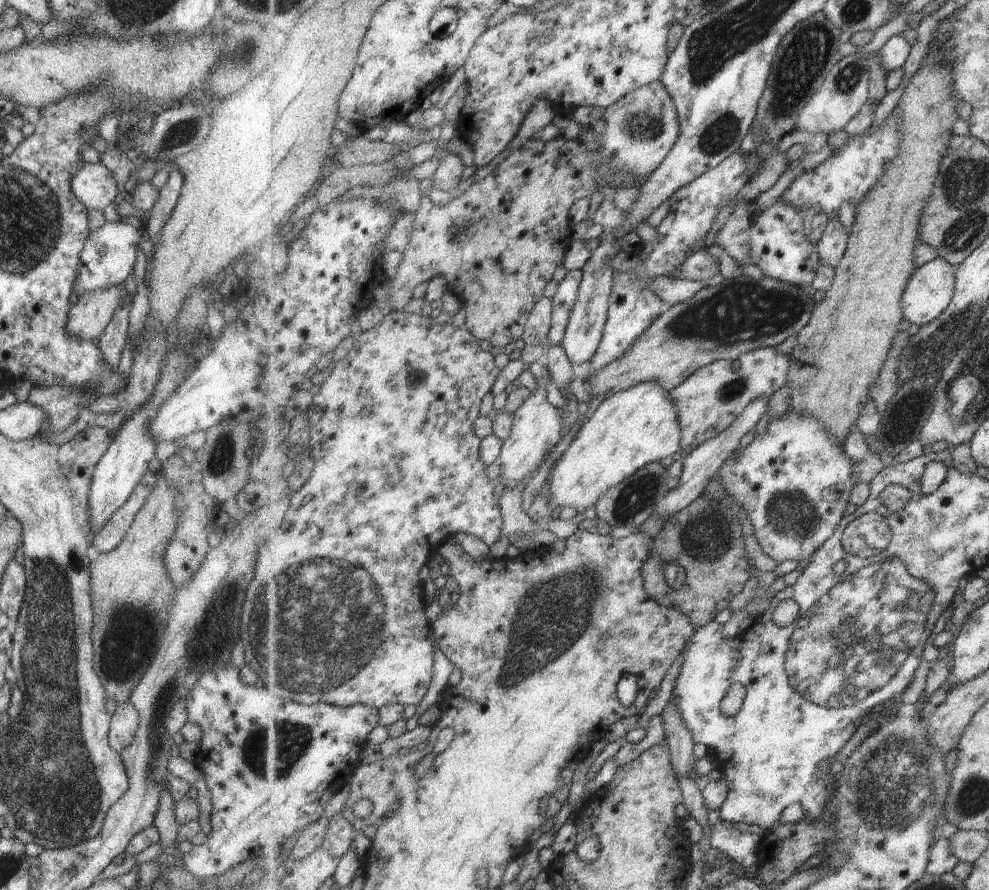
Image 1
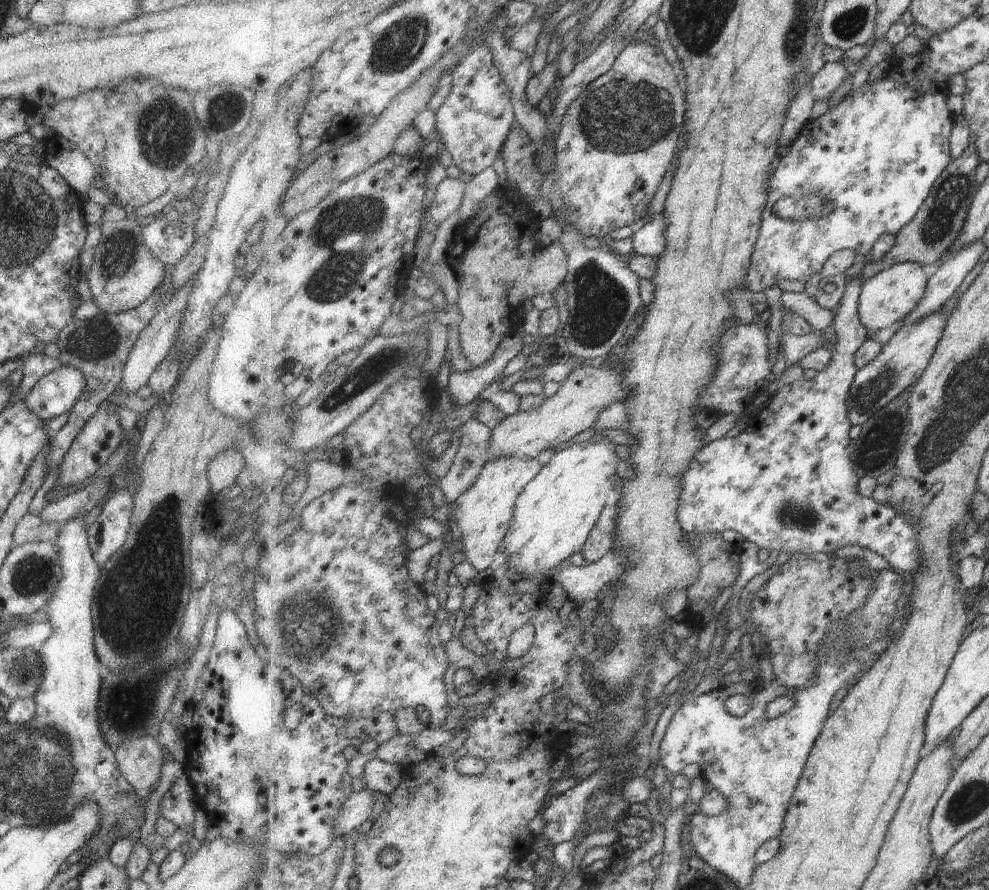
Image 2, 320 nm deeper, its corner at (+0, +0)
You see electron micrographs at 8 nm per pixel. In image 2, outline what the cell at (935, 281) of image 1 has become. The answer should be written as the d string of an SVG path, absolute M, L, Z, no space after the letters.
M899 263L865 281L858 302L861 322L871 330L897 328L924 297L931 270L919 263Z

